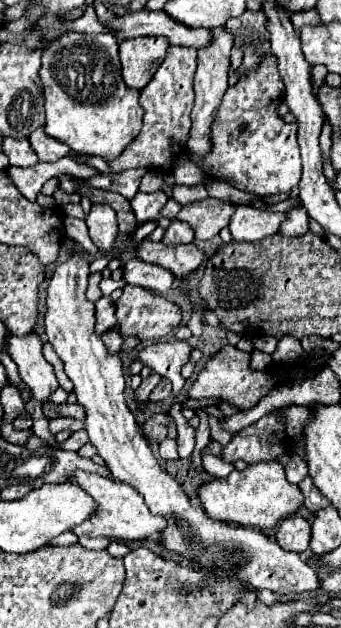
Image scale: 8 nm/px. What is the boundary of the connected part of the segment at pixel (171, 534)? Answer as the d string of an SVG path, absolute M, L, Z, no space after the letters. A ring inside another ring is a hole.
M74 250L66 262L56 266L46 290L46 336L60 360L64 362L68 378L74 382L78 404L86 408L84 422L90 442L96 446L98 456L104 458L112 478L128 482L146 500L146 506L152 514L160 514L168 520L168 526L160 532L158 542L166 550L186 558L196 568L204 564L228 564L230 568L234 568L242 584L246 582L250 588L256 590L266 588L276 594L300 594L320 590L318 576L300 560L296 552L282 550L278 542L270 540L258 530L230 526L226 522L208 518L202 508L192 506L182 486L158 466L134 414L126 406L126 378L122 370L122 360L118 354L110 354L102 338L94 334L94 302L86 300L88 274L88 260L82 250ZM236 550L242 552L236 554Z

